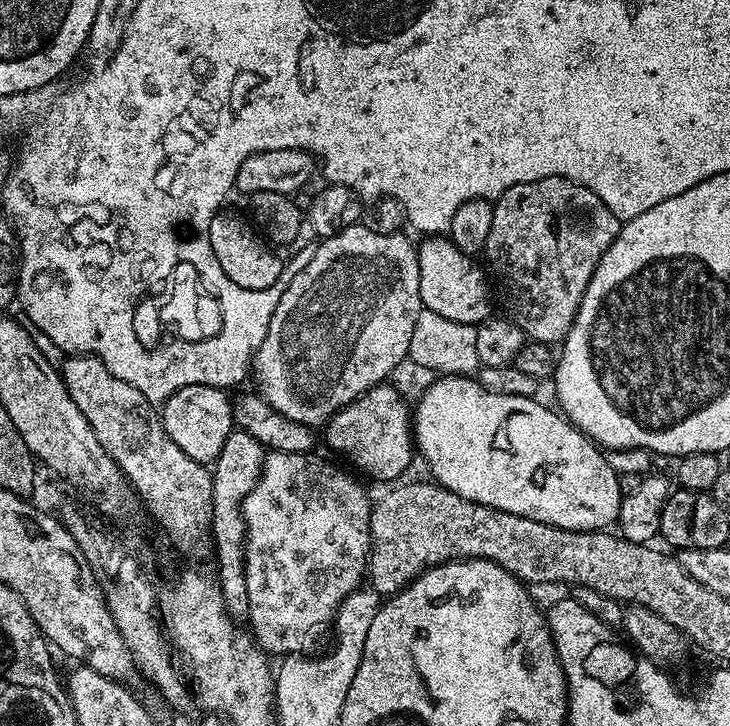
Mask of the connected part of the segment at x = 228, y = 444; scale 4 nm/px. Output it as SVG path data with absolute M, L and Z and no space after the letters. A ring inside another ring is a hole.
M234 430L223 444L212 466L212 530L211 543L216 543L215 579L229 614L247 613L246 572L244 570L244 499L257 484L266 455L261 442L246 432Z

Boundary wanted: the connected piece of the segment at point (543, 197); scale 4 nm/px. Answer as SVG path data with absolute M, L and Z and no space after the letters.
M564 176L510 186L510 190L495 201L492 213L494 223L490 225L490 238L486 238L482 256L488 259L486 268L495 287L496 284L500 287L500 296L508 307L507 315L524 331L529 341L545 346L559 345L572 329L582 294L586 294L586 286L602 254L606 254L619 234L622 221L606 202L602 202L602 198L598 198L598 194Z

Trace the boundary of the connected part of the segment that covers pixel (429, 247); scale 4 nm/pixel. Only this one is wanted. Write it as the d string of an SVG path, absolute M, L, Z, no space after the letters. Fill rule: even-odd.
M432 234L421 240L424 241L419 241L416 250L421 305L434 310L434 314L442 314L442 318L450 318L450 322L473 326L491 317L494 310L488 297L490 280L485 269L481 265L480 269L477 261L460 250L447 235Z

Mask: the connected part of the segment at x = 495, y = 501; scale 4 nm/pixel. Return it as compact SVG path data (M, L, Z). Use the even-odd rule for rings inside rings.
M441 375L424 393L420 396L420 401L414 404L412 412L412 431L414 433L414 444L424 455L424 460L428 463L428 468L432 471L431 479L435 483L442 485L446 490L458 494L475 504L485 504L491 508L497 508L510 514L518 514L522 518L530 518L534 522L542 522L550 526L558 526L566 530L575 532L595 532L607 529L615 525L616 515L620 509L620 477L614 469L608 465L607 455L593 441L589 440L571 420L565 418L559 411L551 412L544 404L539 404L532 396L519 396L518 394L498 394L490 392L480 385L479 379L471 375L466 376L445 376Z

